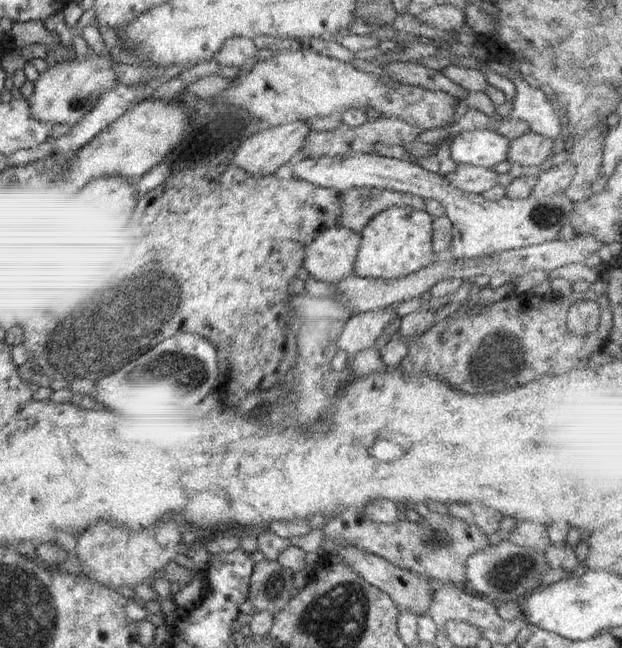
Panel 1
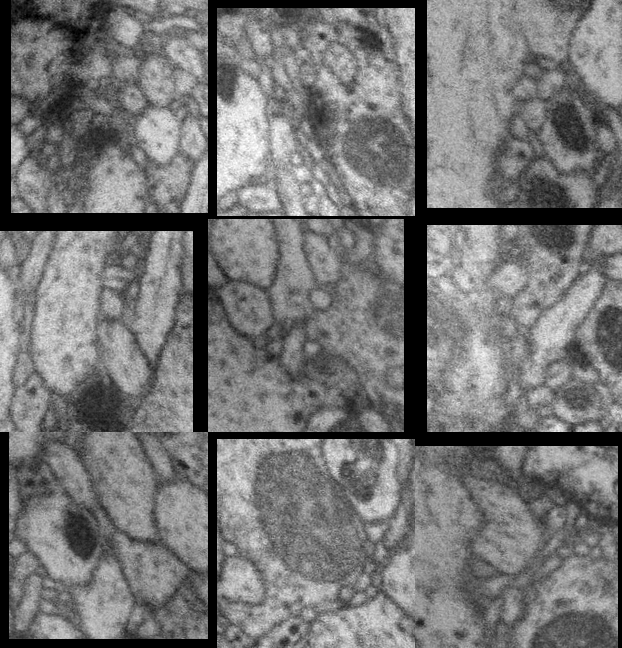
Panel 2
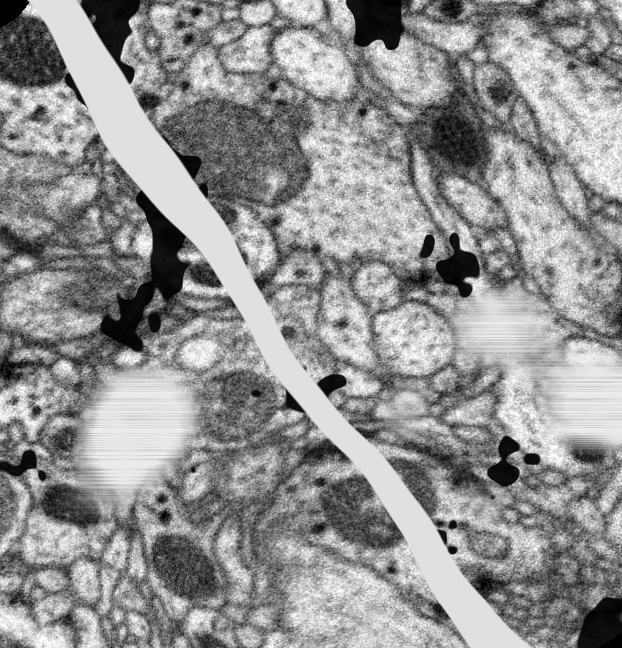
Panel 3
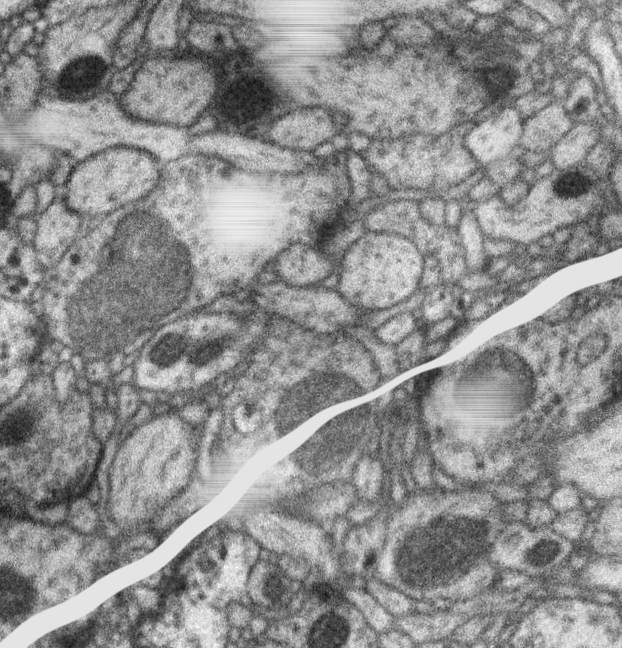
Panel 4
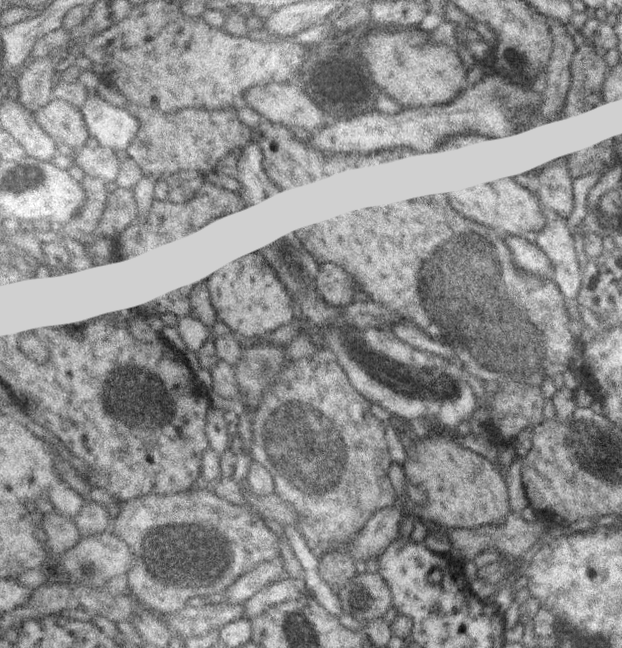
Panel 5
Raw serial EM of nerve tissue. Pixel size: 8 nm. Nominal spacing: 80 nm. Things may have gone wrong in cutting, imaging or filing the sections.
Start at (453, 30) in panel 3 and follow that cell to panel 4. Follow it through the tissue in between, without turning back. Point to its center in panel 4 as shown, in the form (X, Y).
(162, 28)

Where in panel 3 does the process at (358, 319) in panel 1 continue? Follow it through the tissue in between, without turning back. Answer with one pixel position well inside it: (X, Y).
(354, 383)

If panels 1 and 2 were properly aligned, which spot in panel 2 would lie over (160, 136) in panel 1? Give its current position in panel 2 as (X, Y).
(130, 465)

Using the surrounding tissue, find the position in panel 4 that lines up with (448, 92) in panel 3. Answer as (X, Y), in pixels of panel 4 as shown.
(192, 83)

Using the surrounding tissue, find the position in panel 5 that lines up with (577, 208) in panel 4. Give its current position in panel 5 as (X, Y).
(31, 201)

